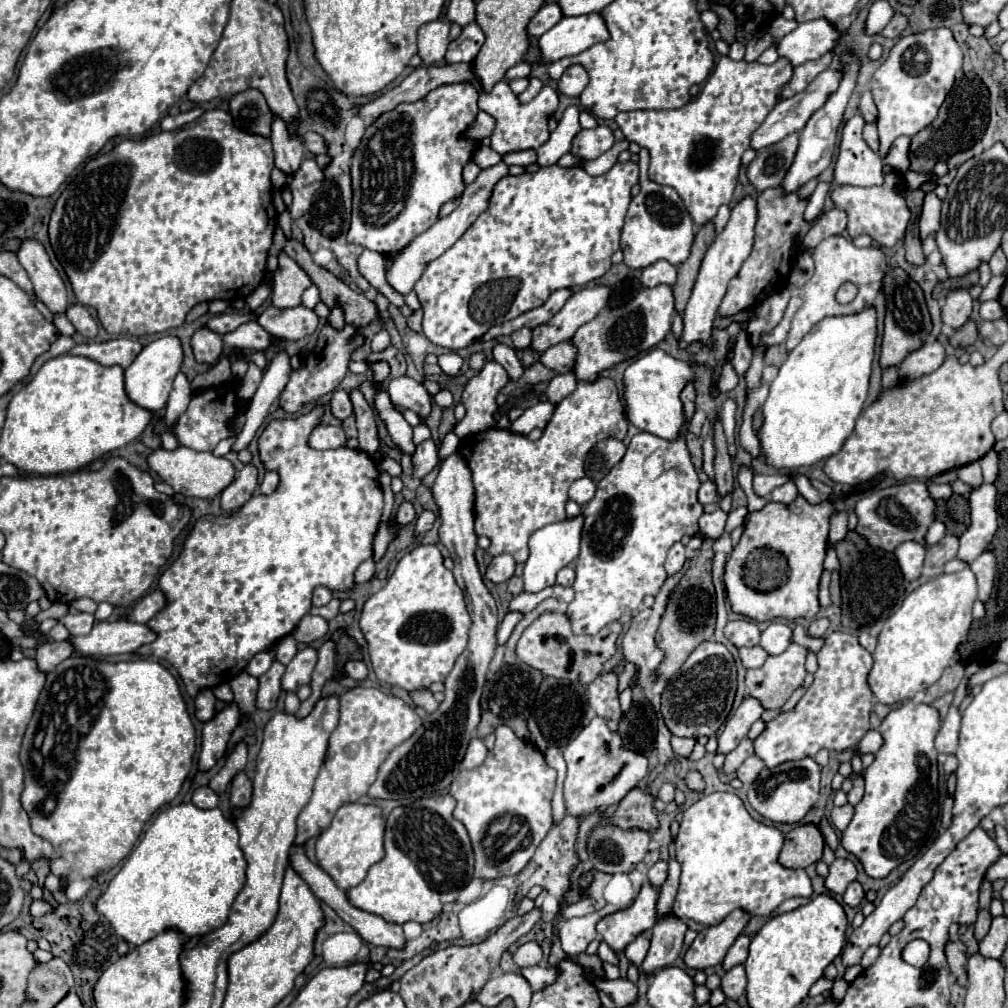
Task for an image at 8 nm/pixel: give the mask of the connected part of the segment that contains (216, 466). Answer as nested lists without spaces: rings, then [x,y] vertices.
[[[178,447],[176,451],[158,449],[148,457],[148,463],[176,493],[186,493],[188,497],[216,497],[236,479],[236,467],[226,457],[216,457],[210,451],[198,453],[188,447]]]

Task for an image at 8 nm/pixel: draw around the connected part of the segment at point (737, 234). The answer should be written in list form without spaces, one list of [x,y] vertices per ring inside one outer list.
[[[746,195],[744,199],[740,199],[736,203],[736,207],[732,209],[730,221],[728,225],[716,235],[714,243],[708,247],[696,285],[692,289],[692,297],[684,309],[684,333],[680,337],[680,341],[684,341],[684,345],[688,345],[690,341],[702,341],[704,345],[710,343],[710,335],[712,335],[712,321],[716,317],[718,305],[726,293],[726,285],[728,281],[738,273],[740,265],[744,263],[744,259],[750,255],[752,245],[754,245],[754,225],[756,225],[756,217],[758,217],[758,209],[756,209],[756,199]]]

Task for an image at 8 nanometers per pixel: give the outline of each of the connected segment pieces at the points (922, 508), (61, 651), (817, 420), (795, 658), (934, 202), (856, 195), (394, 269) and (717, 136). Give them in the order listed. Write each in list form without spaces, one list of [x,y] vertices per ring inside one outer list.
[[[924,481],[898,483],[874,491],[856,503],[854,509],[858,515],[856,533],[860,533],[874,549],[884,549],[890,553],[904,541],[916,541],[920,545],[926,545],[926,531],[934,521],[934,509],[936,501],[932,499]]]
[[[50,641],[50,643],[38,647],[36,661],[38,661],[40,671],[48,673],[58,663],[62,663],[64,659],[68,659],[72,653],[74,653],[74,649],[72,649],[72,643],[70,641]]]
[[[868,307],[854,315],[826,317],[790,351],[788,359],[780,365],[778,377],[770,383],[770,395],[762,407],[764,423],[758,437],[762,455],[772,467],[788,471],[794,471],[798,467],[812,467],[820,459],[832,457],[842,449],[844,441],[854,431],[854,423],[868,395],[876,331],[876,309]]]
[[[792,643],[784,653],[770,655],[760,669],[748,669],[748,693],[764,705],[764,709],[780,709],[788,697],[804,683],[806,649]]]
[[[926,193],[924,203],[922,203],[922,215],[920,215],[920,241],[924,241],[924,237],[930,237],[936,233],[936,229],[940,227],[940,205],[942,201],[936,197],[936,193]]]
[[[884,165],[886,171],[886,183],[880,187],[854,187],[854,185],[842,185],[832,193],[832,201],[838,209],[848,213],[848,235],[858,237],[862,233],[870,235],[880,247],[892,247],[904,237],[910,211],[906,207],[906,201],[902,195],[894,191],[894,185],[898,183],[898,173]]]
[[[500,161],[500,163],[494,165],[494,167],[482,169],[480,175],[476,177],[476,181],[470,183],[470,185],[464,189],[464,195],[460,197],[460,205],[458,205],[448,217],[438,219],[428,231],[420,233],[414,241],[408,243],[408,247],[402,249],[402,253],[394,259],[390,271],[386,273],[388,283],[390,283],[398,293],[408,295],[408,293],[412,291],[414,283],[420,279],[420,275],[422,275],[426,263],[432,261],[432,259],[436,259],[436,257],[440,257],[446,249],[450,249],[450,247],[460,239],[460,235],[476,221],[476,217],[478,217],[480,213],[484,213],[484,209],[488,209],[490,197],[492,197],[492,189],[494,189],[496,183],[498,183],[502,177],[506,177],[506,175],[508,175],[508,165],[504,165],[504,161]]]
[[[720,57],[712,75],[706,79],[698,99],[688,105],[670,111],[628,111],[618,113],[616,123],[624,131],[628,141],[638,143],[650,153],[650,179],[660,185],[670,185],[678,191],[684,205],[688,207],[696,225],[704,225],[714,219],[720,205],[730,203],[734,187],[738,183],[738,173],[742,165],[742,153],[750,147],[752,133],[760,127],[766,115],[782,99],[782,89],[792,79],[792,65],[778,57],[772,65],[760,65],[756,61],[734,61],[730,57]]]

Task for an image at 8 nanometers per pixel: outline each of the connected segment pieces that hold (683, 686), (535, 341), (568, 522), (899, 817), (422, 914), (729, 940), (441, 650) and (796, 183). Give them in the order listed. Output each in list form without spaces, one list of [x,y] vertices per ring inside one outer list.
[[[718,641],[700,643],[662,693],[662,715],[676,737],[710,737],[726,721],[736,695],[736,663]]]
[[[586,287],[574,291],[574,295],[566,301],[566,305],[544,325],[532,329],[532,343],[530,347],[538,353],[572,339],[576,329],[596,317],[600,309],[606,307],[610,297],[608,287]]]
[[[580,513],[576,517],[566,517],[564,521],[558,521],[558,523],[550,523],[546,527],[538,529],[530,537],[530,557],[524,563],[524,573],[522,573],[524,591],[536,593],[536,591],[540,591],[540,589],[556,583],[556,573],[562,567],[566,567],[580,553],[582,527],[584,527],[584,513]]]
[[[906,701],[902,707],[890,711],[878,729],[884,737],[884,745],[876,753],[874,763],[864,771],[866,793],[862,801],[854,807],[854,817],[844,829],[840,841],[840,845],[862,863],[866,875],[870,875],[872,879],[888,877],[890,871],[896,869],[900,863],[916,859],[928,845],[928,841],[934,839],[934,825],[938,819],[938,764],[934,737],[939,729],[938,711],[924,703],[914,705],[912,701]]]
[[[434,795],[426,799],[418,799],[406,807],[396,807],[388,819],[386,819],[386,855],[380,863],[372,865],[366,879],[348,889],[346,895],[350,903],[362,911],[374,913],[384,917],[388,923],[430,923],[434,921],[446,903],[454,903],[458,899],[460,889],[472,881],[474,871],[474,853],[470,845],[470,837],[466,833],[466,827],[452,817],[452,811],[456,807],[456,801],[452,795]]]
[[[736,909],[722,923],[702,929],[684,955],[686,967],[706,969],[722,963],[726,951],[732,947],[736,937],[746,929],[748,921],[750,913],[744,909]]]
[[[418,545],[406,553],[398,561],[394,573],[388,577],[388,583],[366,601],[360,617],[360,629],[368,641],[370,661],[376,677],[382,683],[402,687],[406,691],[416,691],[434,681],[446,679],[454,667],[454,661],[466,649],[470,625],[472,621],[466,611],[464,593],[456,585],[452,571],[444,567],[436,545]]]
[[[844,55],[842,61],[846,63],[846,67],[842,69],[844,79],[838,87],[838,91],[834,95],[830,95],[830,99],[826,101],[826,105],[822,109],[818,109],[806,123],[806,127],[800,133],[800,147],[796,153],[796,159],[792,163],[792,167],[786,173],[786,179],[782,183],[784,191],[796,191],[798,187],[802,187],[804,183],[808,183],[812,177],[820,175],[830,163],[832,163],[832,155],[834,155],[834,147],[836,147],[836,133],[838,133],[838,125],[842,121],[842,113],[846,109],[848,97],[856,85],[856,75],[858,75],[858,59],[854,55]]]

